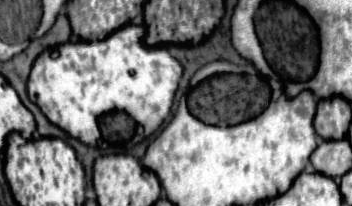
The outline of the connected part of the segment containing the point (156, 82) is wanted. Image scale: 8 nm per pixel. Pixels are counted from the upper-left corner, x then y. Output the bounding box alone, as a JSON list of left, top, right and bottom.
[28,25,182,145]

